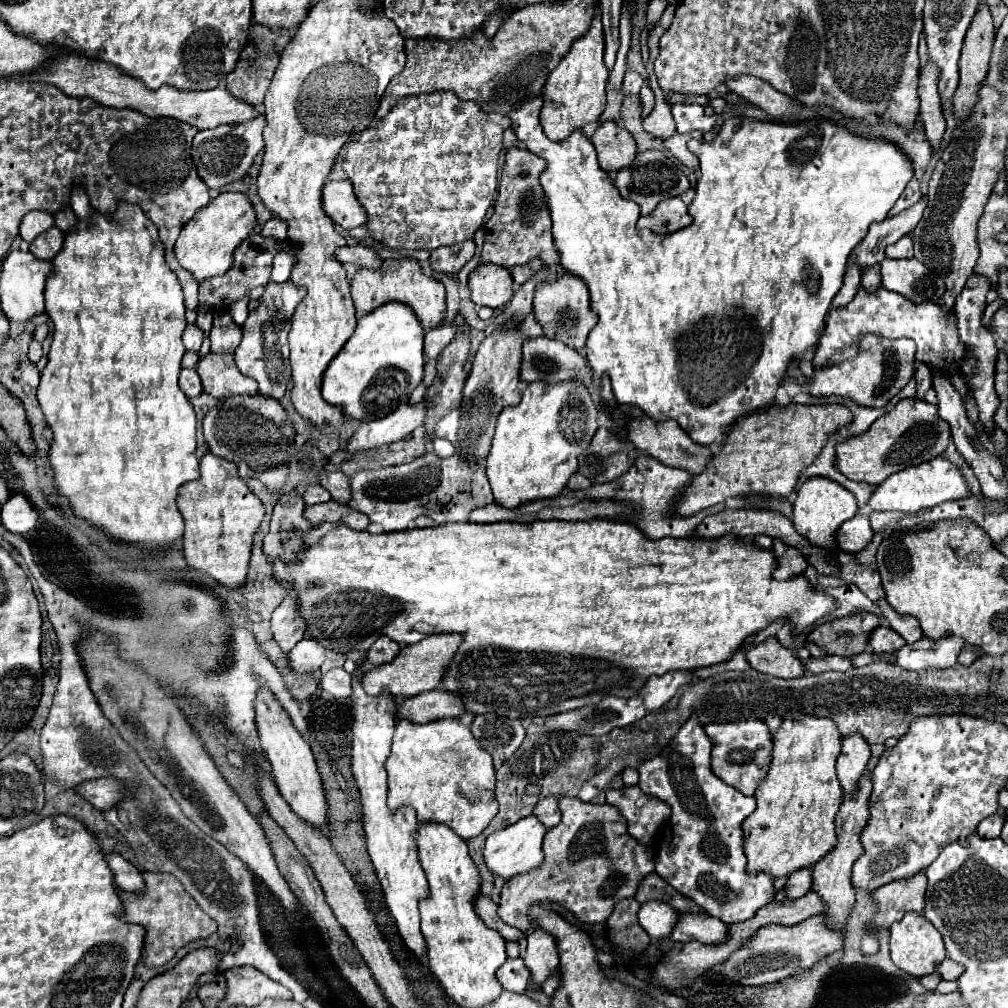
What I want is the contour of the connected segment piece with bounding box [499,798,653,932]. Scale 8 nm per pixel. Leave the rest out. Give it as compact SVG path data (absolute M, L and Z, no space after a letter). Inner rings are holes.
M559 798L559 808L563 820L545 834L543 864L525 874L517 874L501 892L499 918L523 932L533 926L529 908L543 902L557 902L587 924L605 922L615 904L631 898L639 888L637 882L653 872L653 852L627 832L627 822L615 806Z

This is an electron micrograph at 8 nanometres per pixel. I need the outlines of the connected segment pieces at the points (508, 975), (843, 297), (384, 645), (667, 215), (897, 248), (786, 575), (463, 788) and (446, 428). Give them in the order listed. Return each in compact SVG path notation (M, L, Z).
M507 958L507 962L497 970L497 980L509 992L525 992L529 982L529 970L525 968L521 958L517 960Z
M853 264L853 266L847 268L845 278L843 278L843 286L841 286L839 294L833 298L831 308L843 308L843 306L847 306L847 304L851 302L851 298L853 298L853 296L857 294L857 290L859 290L859 286L861 286L859 282L861 282L861 274L859 274L859 268Z
M379 638L371 650L365 656L365 662L369 662L371 666L379 666L379 664L387 664L391 662L395 656L399 654L399 646L395 642L391 642L389 638Z
M669 198L659 202L659 206L649 216L641 216L637 228L649 228L659 236L667 236L689 226L691 222L693 218L687 212L687 204L681 198Z
M903 236L899 242L887 246L887 258L913 258L913 242L909 236Z
M775 540L773 552L775 552L775 558L777 558L777 568L773 572L775 580L791 580L791 578L805 572L807 560L801 556L799 550Z
M457 718L427 724L399 720L385 770L389 774L387 806L393 812L409 806L417 812L419 822L445 824L463 840L475 838L499 812L493 760L477 746L469 726Z
M451 410L445 414L433 428L435 438L445 438L449 442L457 442L457 428L459 428L459 410Z

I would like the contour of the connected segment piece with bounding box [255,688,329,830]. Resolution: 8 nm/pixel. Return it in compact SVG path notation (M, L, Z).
M261 688L255 700L257 708L257 728L259 738L263 744L263 750L273 766L273 780L281 792L281 796L287 800L291 810L303 818L313 828L325 828L329 826L329 814L327 814L327 800L323 792L323 784L315 766L313 752L309 744L303 740L303 736L297 732L293 722L289 720L287 712L281 708L281 704L273 698L273 694L267 688Z

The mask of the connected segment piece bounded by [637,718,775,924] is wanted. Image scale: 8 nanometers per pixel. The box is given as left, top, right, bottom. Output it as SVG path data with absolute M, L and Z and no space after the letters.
M689 718L679 732L671 738L671 742L663 748L661 754L655 758L647 758L639 764L639 788L665 804L671 806L671 818L669 826L665 828L663 836L657 838L655 842L655 872L671 884L675 890L691 898L699 908L703 908L709 916L719 918L725 924L731 922L745 922L755 912L763 906L767 906L773 896L773 878L767 874L757 874L749 876L745 872L745 852L743 852L743 830L741 822L747 818L756 808L756 800L753 796L745 796L733 786L725 784L711 772L709 764L709 754L711 754L711 742L699 726L697 718Z

